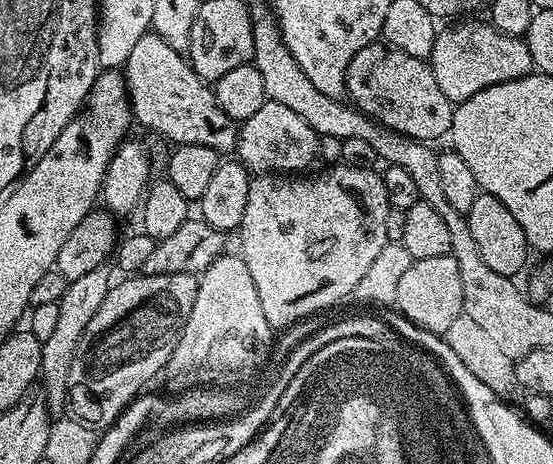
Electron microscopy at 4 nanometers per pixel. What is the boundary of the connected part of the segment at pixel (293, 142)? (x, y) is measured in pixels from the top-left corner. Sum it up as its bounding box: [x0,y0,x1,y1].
[236,100,319,175]

